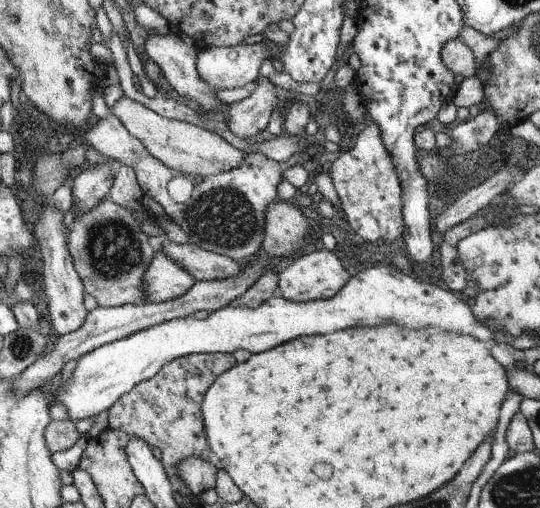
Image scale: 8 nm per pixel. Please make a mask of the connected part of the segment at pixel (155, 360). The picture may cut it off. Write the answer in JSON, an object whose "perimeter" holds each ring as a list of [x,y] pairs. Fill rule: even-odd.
{"perimeter":[[[394,265],[374,266],[350,277],[347,285],[330,299],[293,302],[272,296],[255,308],[228,305],[203,320],[194,315],[173,319],[101,345],[76,361],[67,382],[57,379],[52,384],[54,404],[61,401],[68,409],[70,420],[76,423],[109,410],[139,382],[154,378],[176,357],[194,353],[233,354],[236,350],[259,354],[299,337],[382,324],[398,324],[412,330],[438,326],[444,331],[455,331],[480,341],[495,343],[496,340],[491,328],[481,324],[470,305],[458,299],[453,291],[417,281]]]}

